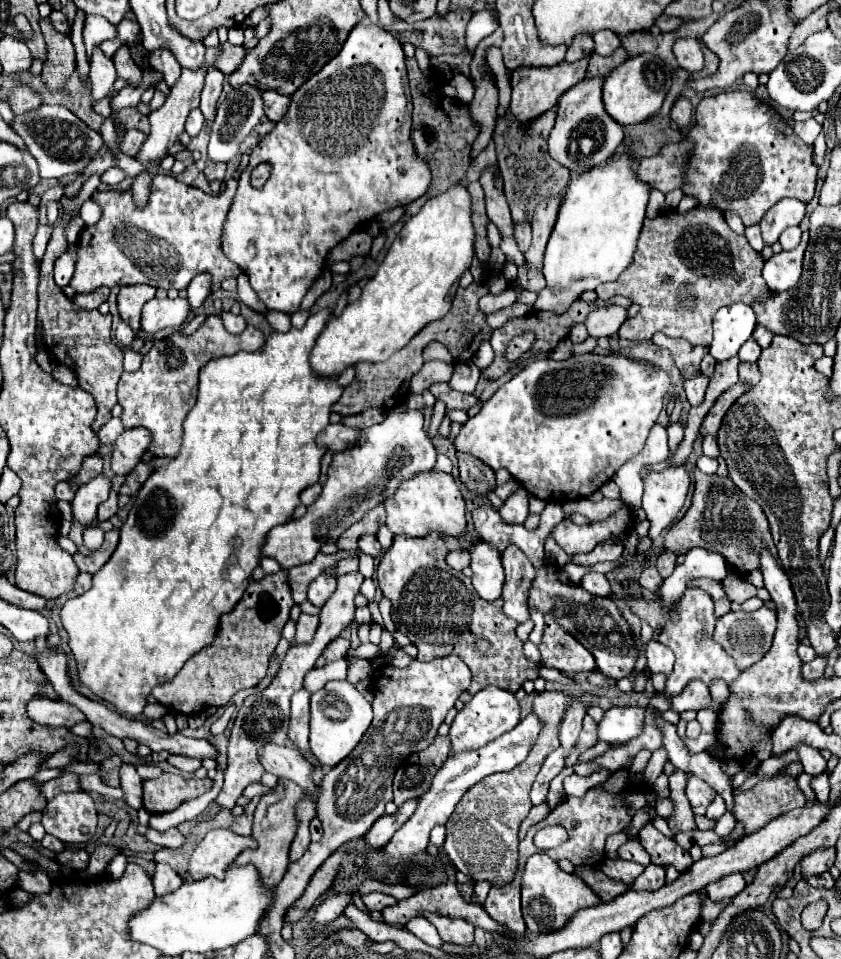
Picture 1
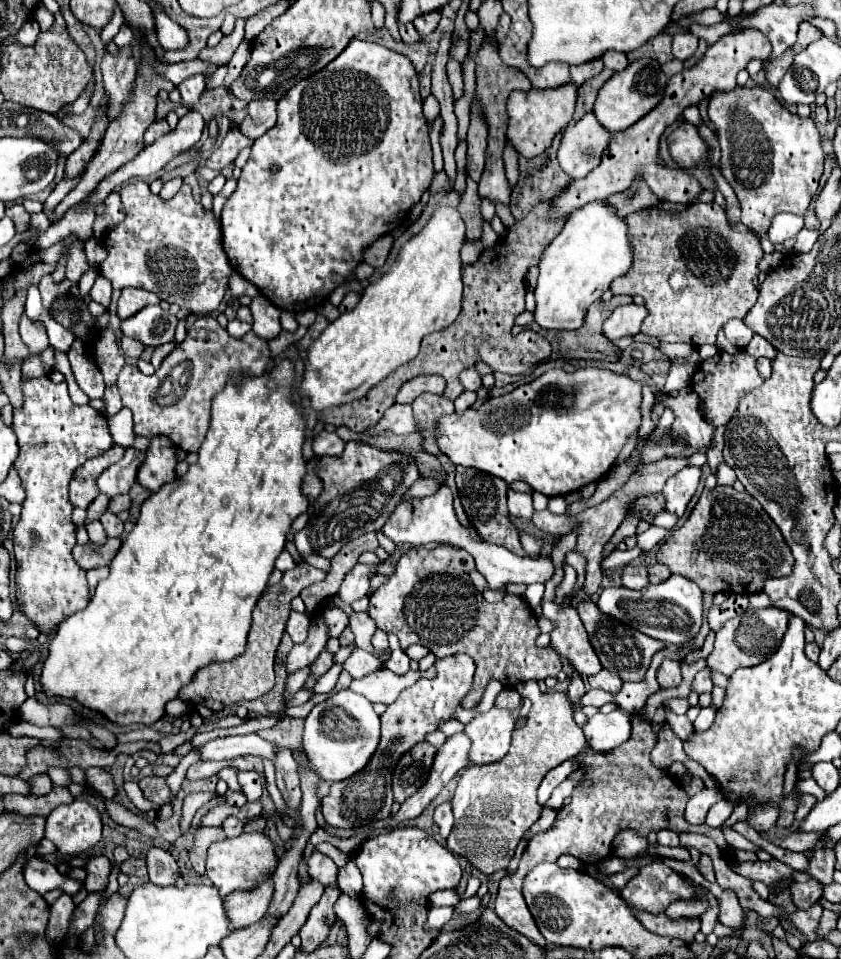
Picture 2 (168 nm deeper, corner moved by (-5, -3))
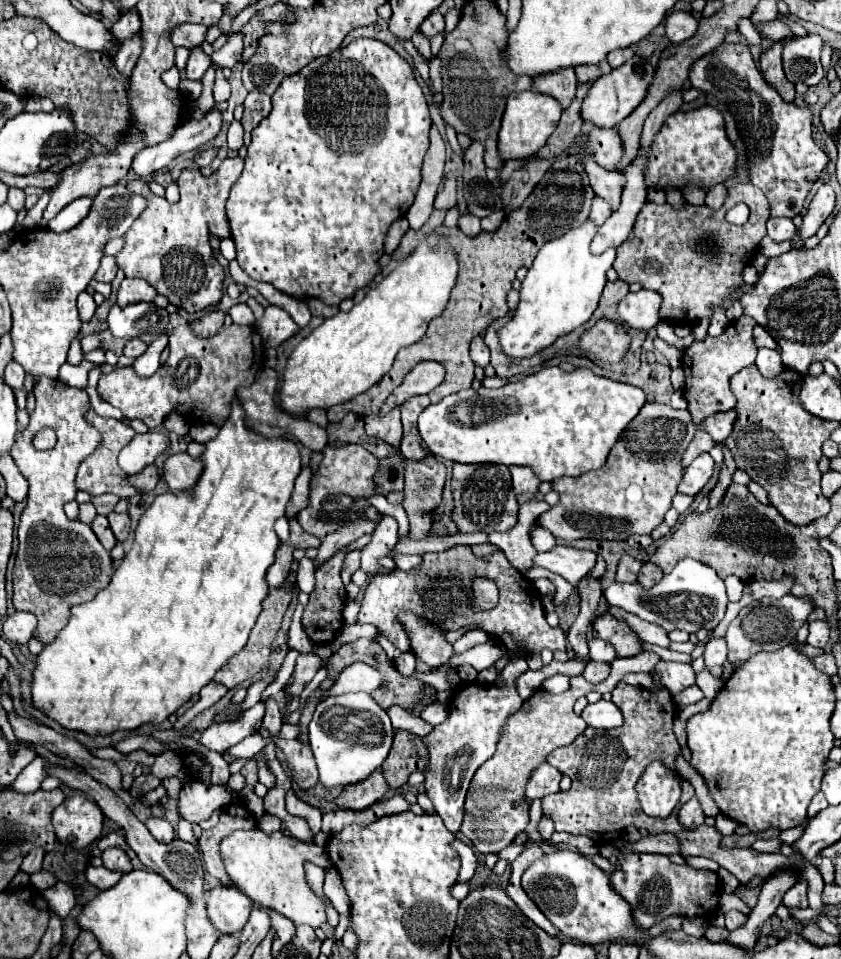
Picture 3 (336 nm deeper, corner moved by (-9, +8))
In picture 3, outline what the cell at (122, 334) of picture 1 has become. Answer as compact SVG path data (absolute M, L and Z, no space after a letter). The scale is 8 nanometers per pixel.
M129 340L125 344L125 348L123 348L123 354L127 358L137 358L137 356L141 356L145 352L145 348L147 348L147 344L143 340Z

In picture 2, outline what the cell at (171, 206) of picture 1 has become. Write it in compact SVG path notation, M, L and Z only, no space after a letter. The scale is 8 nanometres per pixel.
M145 181L121 187L119 195L125 219L101 241L107 249L107 259L99 263L99 275L109 279L113 289L147 289L159 299L177 303L195 315L215 311L233 275L233 267L229 267L221 247L217 217L193 199L191 187L185 183L169 201L153 195Z

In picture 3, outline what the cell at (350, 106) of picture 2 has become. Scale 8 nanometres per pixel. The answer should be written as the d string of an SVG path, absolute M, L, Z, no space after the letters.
M357 38L349 46L335 50L331 56L317 58L309 66L305 66L295 76L285 78L275 94L271 96L273 108L265 120L251 132L253 140L247 146L245 168L239 180L233 184L227 200L227 220L231 226L231 238L237 246L237 262L239 266L259 282L269 282L277 290L293 296L297 300L319 298L327 306L337 306L345 298L353 298L357 290L365 288L379 272L379 258L383 256L383 240L389 226L407 214L409 206L415 200L419 182L421 182L421 164L425 152L429 148L429 128L431 116L427 108L425 94L413 76L413 68L387 44L371 38Z

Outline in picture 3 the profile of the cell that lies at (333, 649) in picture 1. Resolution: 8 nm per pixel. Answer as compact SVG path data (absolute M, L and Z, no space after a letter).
M307 654L307 656L299 656L295 670L293 670L293 678L291 684L285 688L289 692L291 698L299 698L303 688L313 680L313 676L317 674L317 670L321 668L321 658L317 658L315 654Z

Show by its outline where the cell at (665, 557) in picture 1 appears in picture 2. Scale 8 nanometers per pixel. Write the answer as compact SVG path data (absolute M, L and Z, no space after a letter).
M657 563L657 565L649 567L649 581L651 583L663 583L663 579L669 579L669 575L671 575L671 571L663 563Z

